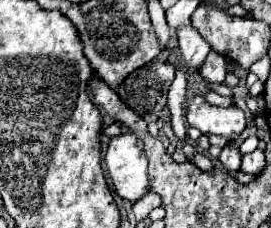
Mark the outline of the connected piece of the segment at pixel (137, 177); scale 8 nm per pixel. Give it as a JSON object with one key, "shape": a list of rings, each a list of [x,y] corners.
{"shape":[[[133,133],[111,137],[105,163],[119,197],[133,203],[147,193],[147,157],[143,153],[143,141]]]}

